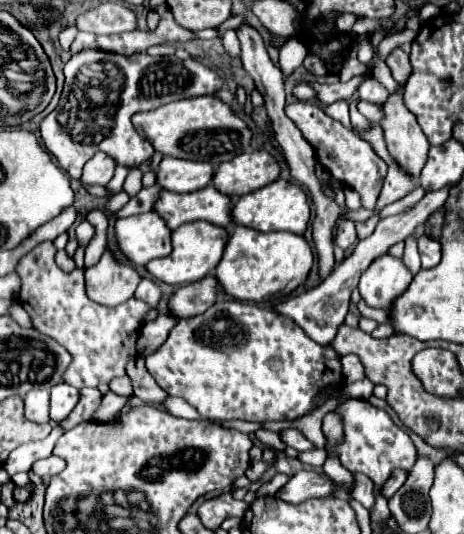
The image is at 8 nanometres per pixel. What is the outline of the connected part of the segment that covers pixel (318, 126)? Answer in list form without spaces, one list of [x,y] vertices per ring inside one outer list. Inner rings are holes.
[[[294,102],[294,104],[286,106],[286,114],[300,128],[302,136],[312,144],[312,148],[314,148],[316,158],[320,160],[320,164],[336,180],[340,180],[344,186],[352,186],[354,190],[358,190],[360,196],[362,196],[362,206],[372,210],[376,206],[378,196],[380,196],[382,182],[384,182],[386,168],[388,168],[386,162],[376,156],[376,152],[372,150],[372,146],[366,140],[362,140],[354,130],[348,130],[338,120],[326,116],[324,110],[318,104],[312,104],[312,102]]]

